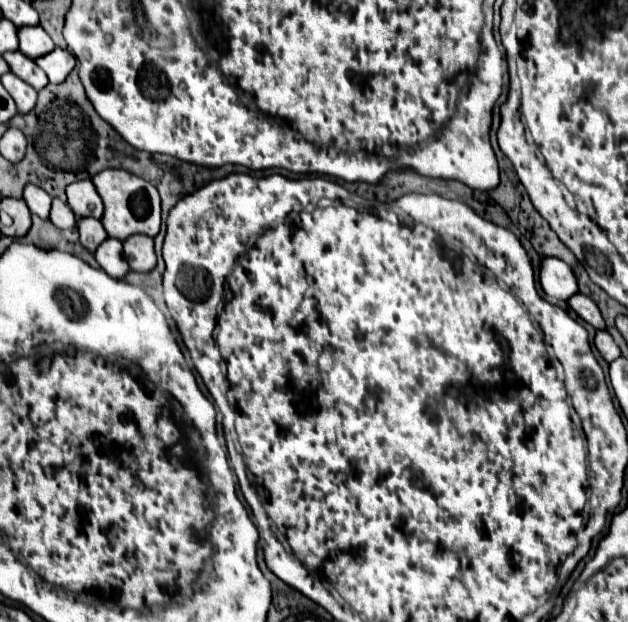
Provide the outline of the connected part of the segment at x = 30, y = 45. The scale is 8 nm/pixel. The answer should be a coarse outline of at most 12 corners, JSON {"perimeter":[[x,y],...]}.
{"perimeter":[[40,25],[18,29],[20,51],[38,59],[54,49]]}

